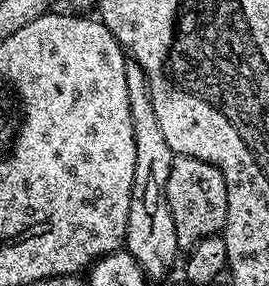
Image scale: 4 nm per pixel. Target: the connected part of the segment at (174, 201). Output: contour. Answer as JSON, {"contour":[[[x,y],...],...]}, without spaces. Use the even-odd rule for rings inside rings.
{"contour":[[[175,155],[172,170],[166,175],[166,197],[172,210],[179,249],[189,250],[197,240],[217,235],[225,229],[229,193],[230,189],[217,165],[196,156]]]}

